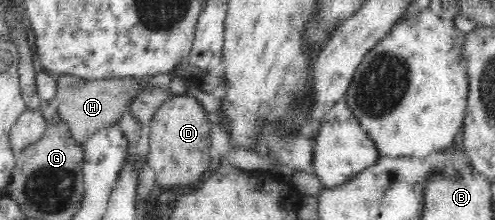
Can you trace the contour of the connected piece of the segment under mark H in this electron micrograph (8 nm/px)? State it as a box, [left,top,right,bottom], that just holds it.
[56,74,146,146]

